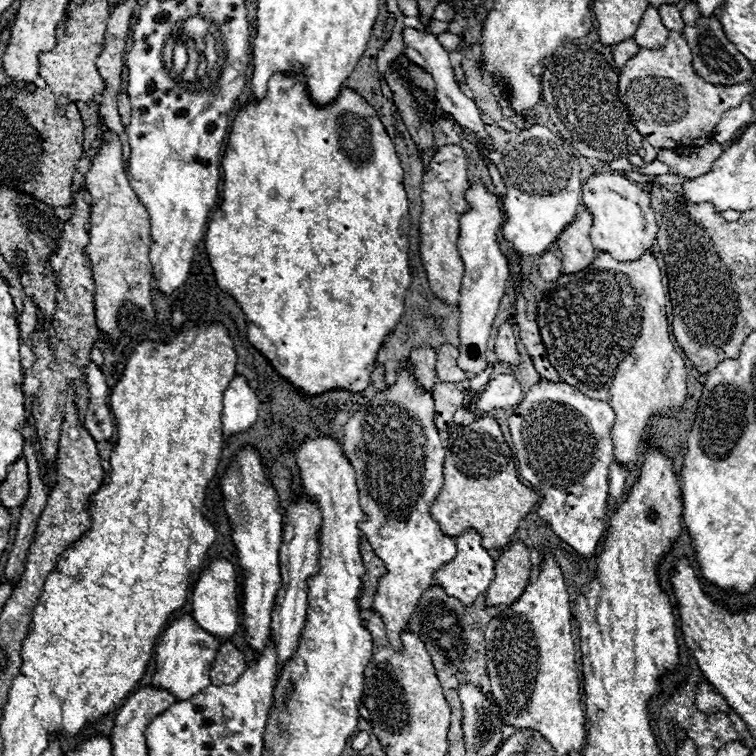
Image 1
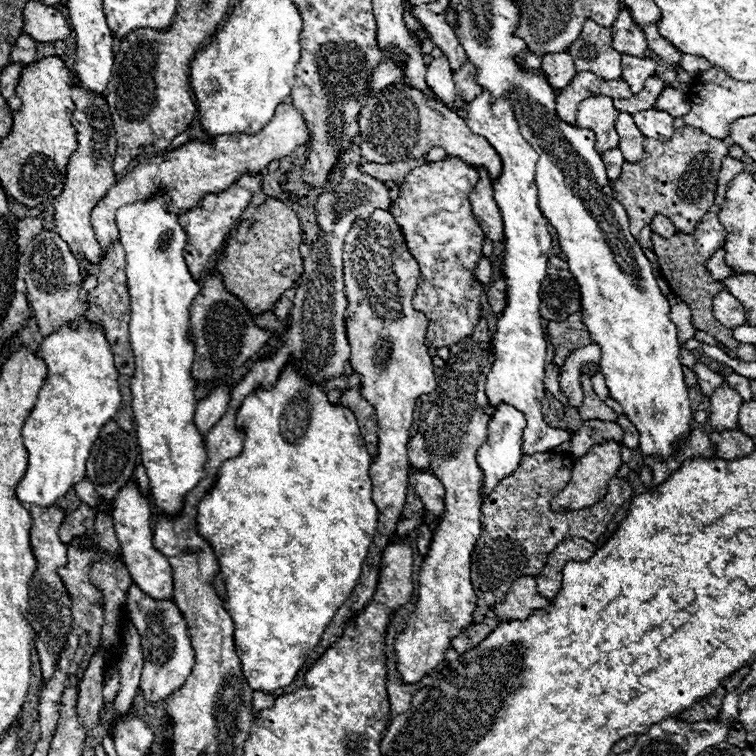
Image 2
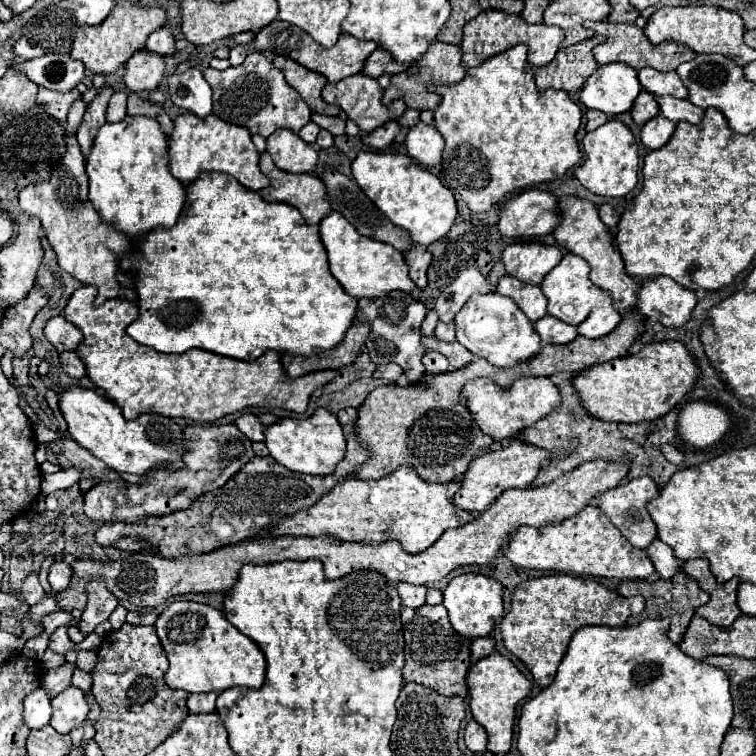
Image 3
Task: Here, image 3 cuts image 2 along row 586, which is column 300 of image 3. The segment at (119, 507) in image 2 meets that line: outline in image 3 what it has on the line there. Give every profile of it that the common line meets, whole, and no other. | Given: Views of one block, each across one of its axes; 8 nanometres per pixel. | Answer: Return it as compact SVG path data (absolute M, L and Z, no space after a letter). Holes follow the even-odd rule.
M276 130L270 134L266 138L266 150L274 164L284 172L312 172L318 162L316 148L288 130Z

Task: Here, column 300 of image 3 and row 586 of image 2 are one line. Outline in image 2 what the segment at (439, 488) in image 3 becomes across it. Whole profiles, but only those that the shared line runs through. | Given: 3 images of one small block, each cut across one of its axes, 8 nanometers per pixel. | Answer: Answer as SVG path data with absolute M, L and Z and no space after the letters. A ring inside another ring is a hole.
M524 576L512 582L504 602L494 604L492 610L496 612L496 616L500 616L500 620L524 620L534 610L546 608L548 604L550 600L538 594L536 580L532 576Z

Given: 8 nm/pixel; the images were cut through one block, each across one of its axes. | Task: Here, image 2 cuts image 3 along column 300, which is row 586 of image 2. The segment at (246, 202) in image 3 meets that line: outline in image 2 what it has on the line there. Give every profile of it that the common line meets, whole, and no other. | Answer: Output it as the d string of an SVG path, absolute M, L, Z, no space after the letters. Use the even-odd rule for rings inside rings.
M288 364L280 372L272 390L256 388L250 396L246 396L242 400L242 404L236 412L236 428L244 428L244 434L246 434L244 448L238 458L232 458L220 466L216 484L200 500L198 528L200 528L200 534L214 548L214 554L220 564L220 576L214 580L214 586L220 592L220 598L224 600L226 612L230 614L230 618L234 622L234 644L236 644L238 658L242 662L242 672L254 690L274 692L274 690L284 688L294 682L298 670L302 668L304 660L308 658L308 652L318 646L326 626L332 622L338 608L344 604L344 600L348 600L354 586L358 584L358 578L362 572L362 562L368 554L368 546L372 544L372 536L374 536L376 524L378 524L378 508L372 502L372 482L368 476L372 458L366 450L366 442L360 434L354 412L346 406L330 404L328 394L326 394L326 384L310 382L306 376L302 376L296 370L294 364Z

